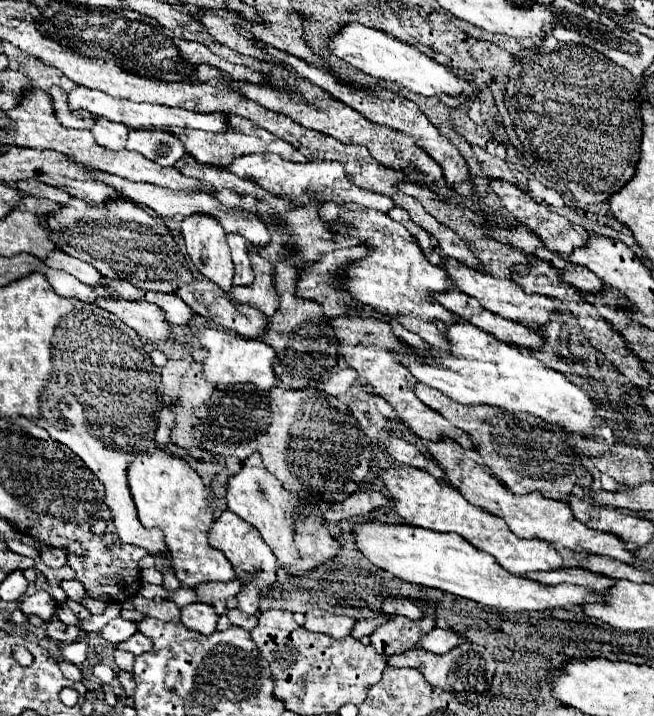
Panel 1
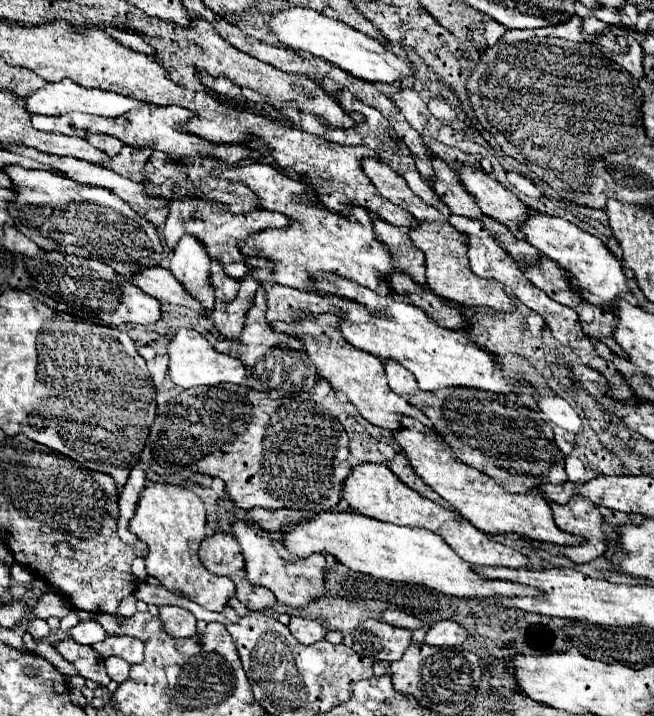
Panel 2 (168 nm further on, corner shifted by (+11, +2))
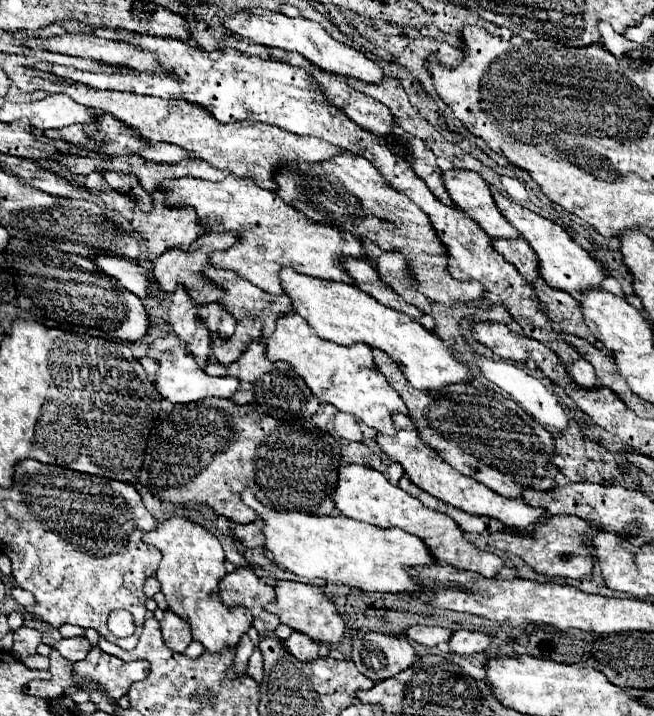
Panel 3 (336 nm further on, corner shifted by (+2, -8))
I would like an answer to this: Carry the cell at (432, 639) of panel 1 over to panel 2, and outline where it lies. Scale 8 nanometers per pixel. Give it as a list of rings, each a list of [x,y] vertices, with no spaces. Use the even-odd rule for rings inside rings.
[[[442,620],[442,622],[436,622],[428,630],[426,644],[430,644],[430,646],[458,646],[466,640],[466,636],[468,636],[468,632],[460,624]]]

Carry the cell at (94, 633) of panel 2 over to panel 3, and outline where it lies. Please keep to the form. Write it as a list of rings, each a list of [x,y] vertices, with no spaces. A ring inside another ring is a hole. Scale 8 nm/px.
[[[75,636],[75,638],[67,638],[57,642],[53,648],[59,650],[61,656],[65,656],[71,662],[79,662],[81,658],[85,658],[85,654],[89,654],[89,650],[93,648],[91,642],[85,636]]]

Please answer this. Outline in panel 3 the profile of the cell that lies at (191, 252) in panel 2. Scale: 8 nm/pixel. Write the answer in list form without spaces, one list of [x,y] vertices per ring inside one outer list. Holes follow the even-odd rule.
[[[177,286],[171,298],[171,306],[169,306],[169,324],[173,332],[183,342],[187,342],[187,350],[195,356],[199,366],[205,368],[205,360],[211,354],[213,338],[211,338],[209,328],[201,324],[197,310],[199,306],[193,302],[185,286]]]

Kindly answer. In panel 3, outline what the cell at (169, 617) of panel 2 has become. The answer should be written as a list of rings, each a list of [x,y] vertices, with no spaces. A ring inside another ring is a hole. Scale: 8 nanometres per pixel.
[[[167,610],[165,620],[161,622],[161,632],[163,632],[165,644],[173,652],[185,652],[185,648],[193,642],[189,622],[185,622],[181,616],[173,614],[171,610]]]

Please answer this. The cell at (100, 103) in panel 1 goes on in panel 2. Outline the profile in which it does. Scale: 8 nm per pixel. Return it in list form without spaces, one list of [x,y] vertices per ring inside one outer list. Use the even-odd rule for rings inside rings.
[[[62,80],[56,84],[46,84],[40,90],[32,92],[26,96],[26,110],[30,114],[44,114],[44,116],[60,116],[68,112],[84,112],[84,114],[94,114],[94,116],[104,116],[104,118],[116,118],[122,116],[124,112],[132,108],[140,108],[146,104],[140,104],[138,100],[128,100],[120,94],[114,92],[100,92],[100,90],[84,90],[78,84],[72,84],[72,80]]]

